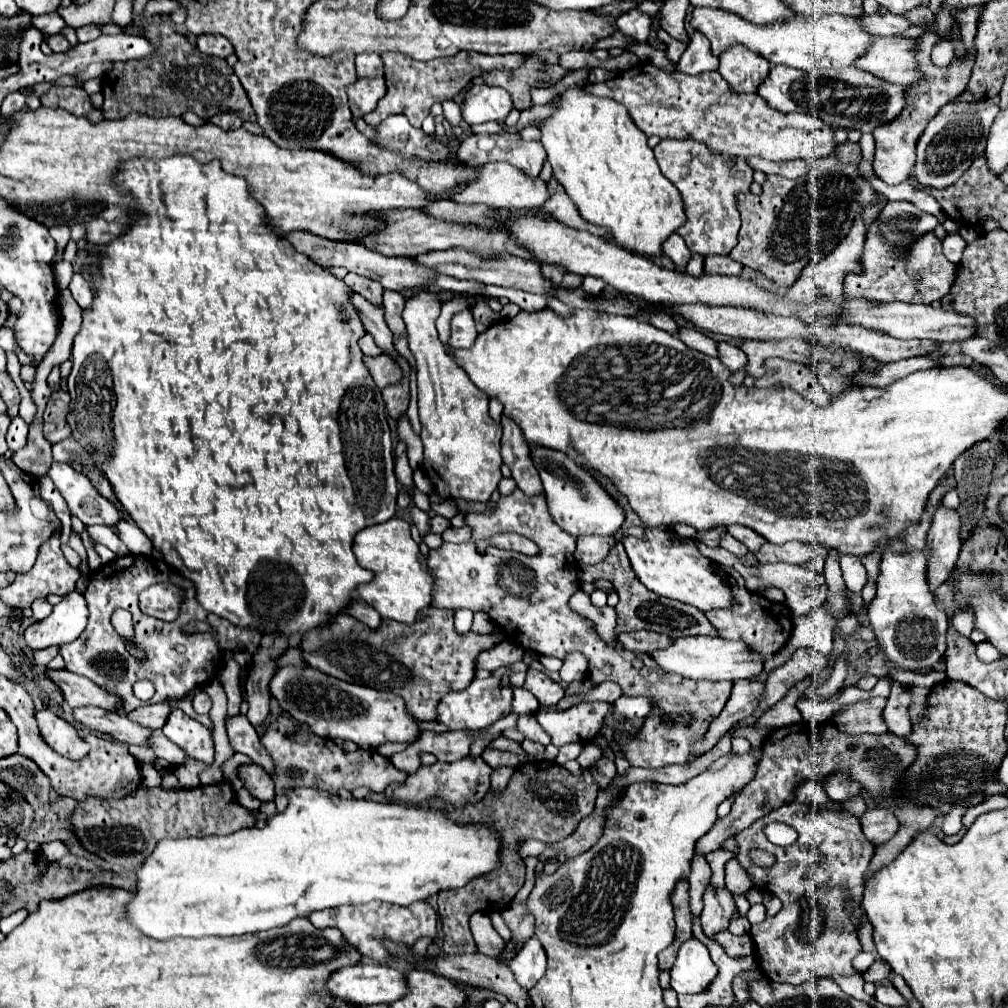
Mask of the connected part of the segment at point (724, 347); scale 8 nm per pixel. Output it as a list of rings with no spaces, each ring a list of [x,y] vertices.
[[[720,342],[718,350],[720,350],[720,362],[730,372],[736,372],[736,370],[740,370],[746,364],[746,354],[740,348],[736,348],[736,346],[728,344],[728,342]]]

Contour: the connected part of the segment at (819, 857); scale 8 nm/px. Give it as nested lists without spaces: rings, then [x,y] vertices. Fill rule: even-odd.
[[[788,802],[788,804],[772,810],[770,814],[758,818],[750,828],[736,834],[736,842],[738,842],[736,860],[750,874],[752,884],[758,888],[762,886],[762,888],[770,890],[772,894],[776,894],[782,900],[782,910],[774,918],[766,918],[762,924],[754,924],[750,930],[762,974],[774,982],[788,982],[794,986],[816,982],[818,978],[832,978],[848,996],[852,996],[856,1000],[864,1000],[870,1006],[876,1006],[874,998],[862,990],[862,986],[864,986],[862,974],[852,968],[852,960],[856,954],[862,952],[862,946],[858,942],[856,928],[852,926],[850,916],[846,914],[846,906],[844,906],[848,894],[852,894],[854,902],[860,904],[862,890],[864,890],[864,874],[874,856],[874,846],[866,840],[858,818],[854,818],[848,812],[826,812],[820,806]],[[768,822],[788,822],[788,826],[792,826],[798,832],[798,840],[786,848],[770,844],[762,832],[762,828]],[[752,848],[762,848],[762,850],[772,852],[776,856],[776,864],[768,870],[754,866],[752,860],[748,858],[748,852]]]

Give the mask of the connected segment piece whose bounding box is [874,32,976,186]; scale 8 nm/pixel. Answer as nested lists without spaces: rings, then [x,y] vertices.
[[[926,32],[924,36],[918,38],[916,56],[920,58],[920,72],[924,74],[924,82],[908,88],[908,90],[912,90],[912,98],[908,98],[908,106],[904,108],[904,114],[900,114],[900,118],[896,118],[896,122],[892,122],[888,126],[878,126],[874,130],[874,140],[876,140],[874,172],[880,180],[884,180],[890,186],[904,182],[910,176],[912,162],[916,162],[916,138],[920,138],[920,134],[924,132],[926,122],[932,120],[944,104],[948,104],[954,96],[958,96],[966,88],[968,78],[971,76],[976,56],[974,48],[967,57],[948,64],[946,68],[938,68],[932,64],[930,50],[940,40],[942,38],[938,34],[932,34],[932,32]]]

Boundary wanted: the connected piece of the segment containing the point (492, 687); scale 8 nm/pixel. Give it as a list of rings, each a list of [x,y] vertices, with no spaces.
[[[516,662],[512,666],[502,666],[492,672],[490,678],[486,680],[474,680],[468,690],[462,690],[460,694],[446,694],[444,702],[440,702],[440,714],[438,720],[444,722],[450,730],[482,730],[502,716],[510,714],[510,704],[512,704],[512,684],[508,680],[508,668],[516,670],[526,670],[522,662]]]

